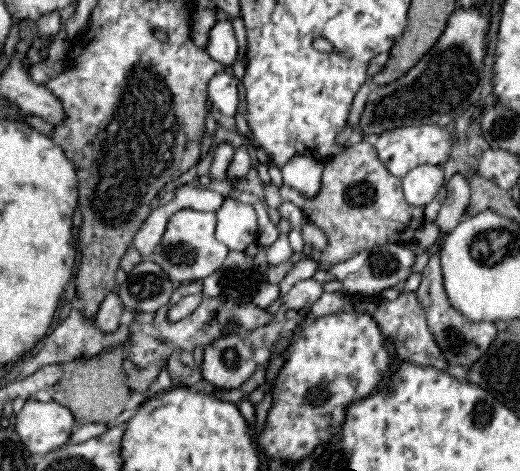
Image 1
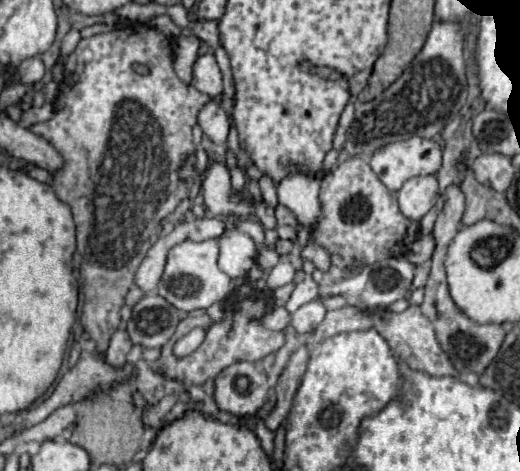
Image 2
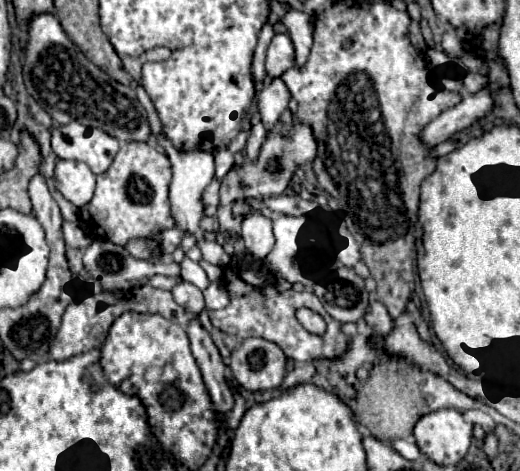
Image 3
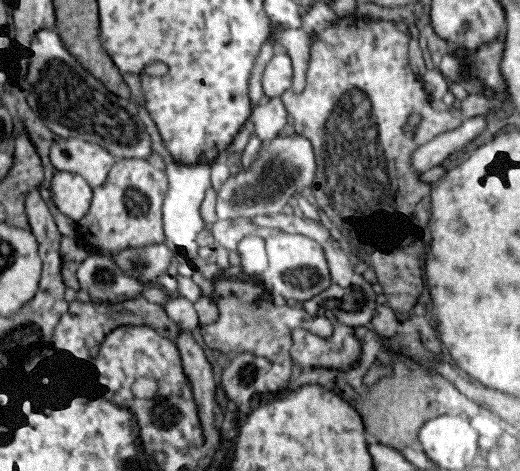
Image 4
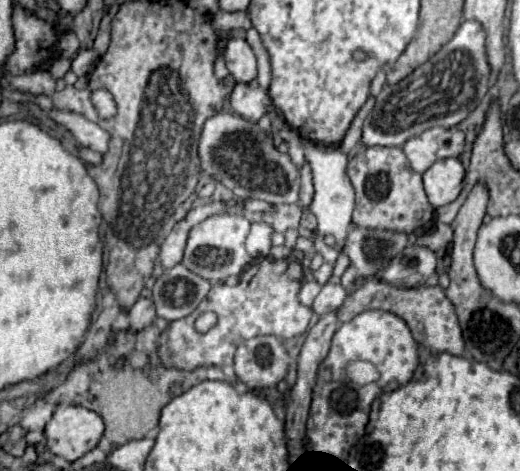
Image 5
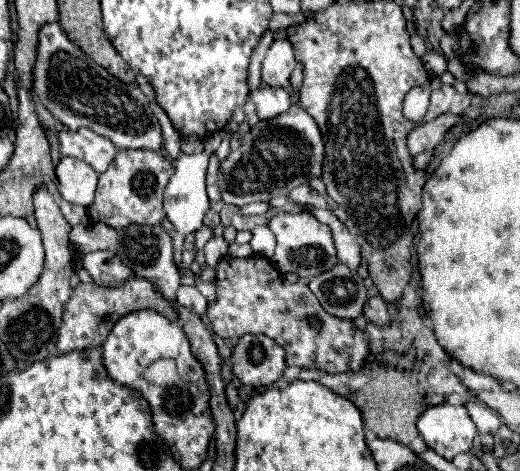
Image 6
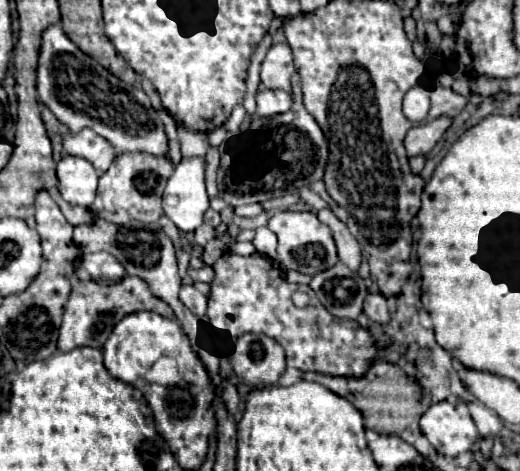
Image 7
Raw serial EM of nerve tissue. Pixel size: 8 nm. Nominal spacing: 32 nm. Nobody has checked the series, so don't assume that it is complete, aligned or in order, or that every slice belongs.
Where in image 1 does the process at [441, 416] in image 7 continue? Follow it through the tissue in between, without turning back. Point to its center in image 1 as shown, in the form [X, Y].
[41, 426]

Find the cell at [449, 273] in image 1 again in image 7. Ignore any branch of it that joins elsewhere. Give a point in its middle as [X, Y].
[8, 259]

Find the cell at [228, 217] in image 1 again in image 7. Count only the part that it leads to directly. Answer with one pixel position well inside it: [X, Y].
[266, 242]

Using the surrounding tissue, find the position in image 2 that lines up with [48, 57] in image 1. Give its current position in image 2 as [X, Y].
[33, 102]

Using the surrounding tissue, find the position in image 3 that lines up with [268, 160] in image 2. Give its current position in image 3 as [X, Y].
[222, 139]

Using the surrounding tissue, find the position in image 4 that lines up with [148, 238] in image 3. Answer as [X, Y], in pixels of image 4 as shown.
[142, 253]

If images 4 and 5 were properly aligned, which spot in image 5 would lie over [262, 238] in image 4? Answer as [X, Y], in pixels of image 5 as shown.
[252, 221]

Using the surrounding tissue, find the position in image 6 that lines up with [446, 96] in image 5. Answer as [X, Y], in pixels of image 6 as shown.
[73, 96]

